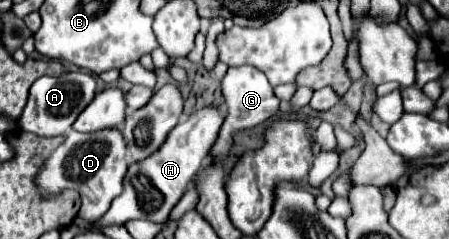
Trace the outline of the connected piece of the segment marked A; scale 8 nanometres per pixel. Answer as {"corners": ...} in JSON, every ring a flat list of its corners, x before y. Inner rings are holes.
{"corners":[[70,71,70,73,62,73,60,77,40,77,30,87,30,97,18,121,18,127,22,131,28,131,40,137,64,135,72,127,76,117,84,111,84,107,94,99,94,95,96,95,96,81,88,73]]}

